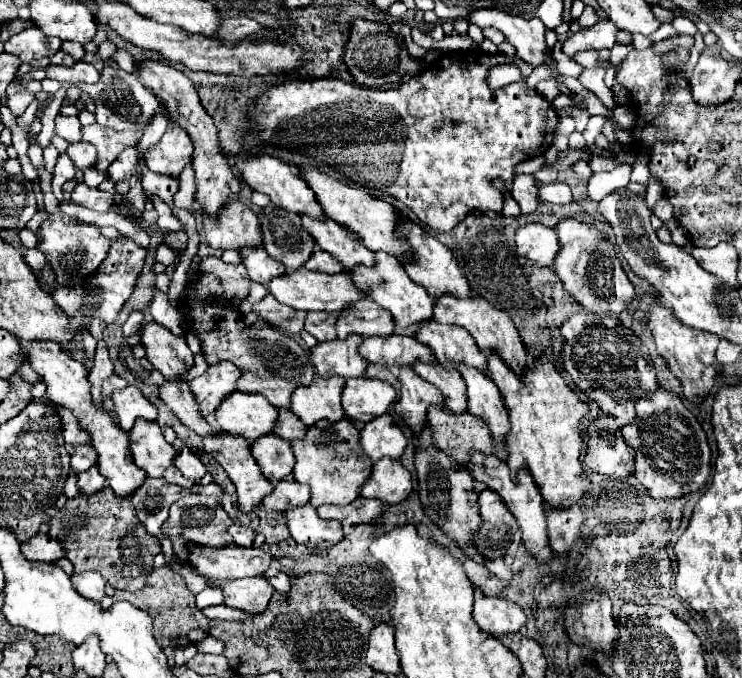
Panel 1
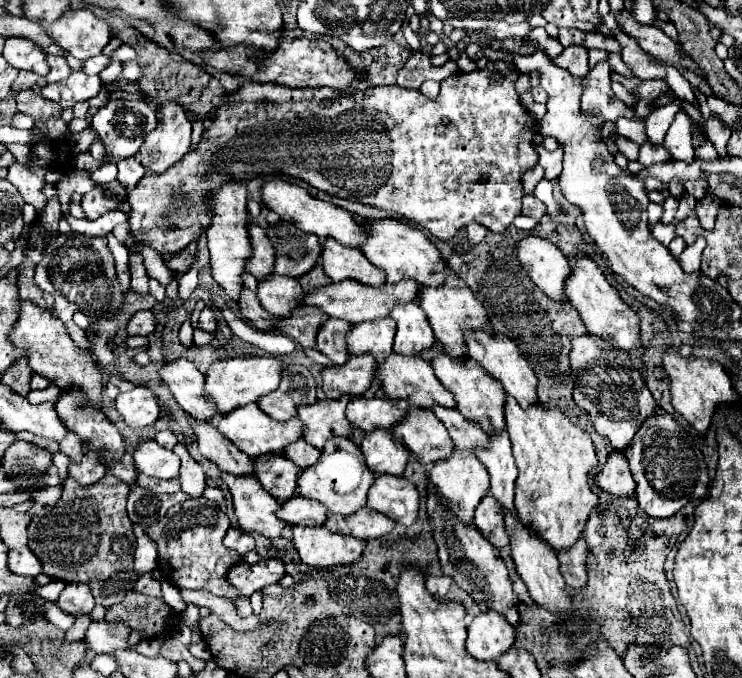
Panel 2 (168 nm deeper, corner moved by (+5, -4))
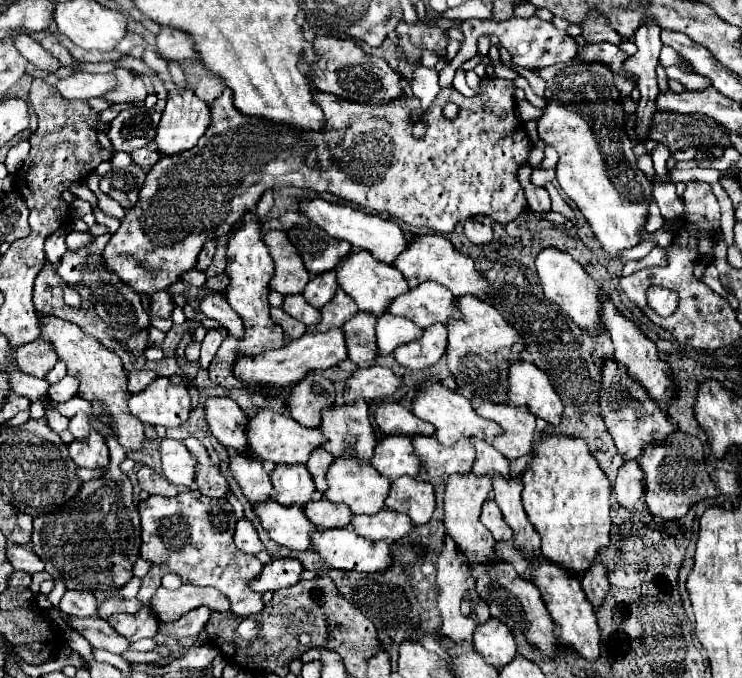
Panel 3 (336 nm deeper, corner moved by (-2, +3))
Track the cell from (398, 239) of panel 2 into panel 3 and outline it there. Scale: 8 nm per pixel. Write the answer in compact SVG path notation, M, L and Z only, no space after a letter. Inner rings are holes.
M421 235L411 239L409 247L395 259L393 265L407 277L411 289L425 281L435 281L445 285L455 297L463 297L463 295L475 295L479 299L495 297L495 291L491 289L491 285L477 273L473 259L469 255L455 251L451 241L445 239L443 235Z

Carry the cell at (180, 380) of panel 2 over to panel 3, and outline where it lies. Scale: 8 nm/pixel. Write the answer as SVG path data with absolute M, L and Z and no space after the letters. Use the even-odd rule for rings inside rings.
M213 397L207 401L205 415L211 427L211 433L217 441L235 451L235 453L251 453L247 449L247 421L249 417L241 411L241 407L229 397Z

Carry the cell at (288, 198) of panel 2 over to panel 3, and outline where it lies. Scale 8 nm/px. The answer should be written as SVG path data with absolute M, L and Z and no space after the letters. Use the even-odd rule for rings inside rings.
M313 199L313 201L301 201L301 213L307 215L311 221L315 221L321 229L325 229L331 237L349 241L353 247L369 251L377 261L383 261L387 265L391 265L395 261L395 257L407 249L407 237L405 231L395 223L395 221L387 221L379 215L371 215L359 209L351 209L349 205L335 205L335 203L327 203L323 199Z

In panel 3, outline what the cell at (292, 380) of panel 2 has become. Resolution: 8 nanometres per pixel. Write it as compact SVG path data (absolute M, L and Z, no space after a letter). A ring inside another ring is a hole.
M309 373L293 387L287 411L303 427L315 429L321 425L321 411L327 405L335 405L335 385L321 373Z

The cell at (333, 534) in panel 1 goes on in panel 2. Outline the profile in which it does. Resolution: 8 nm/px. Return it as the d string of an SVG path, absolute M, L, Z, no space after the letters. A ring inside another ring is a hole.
M292 526L292 544L304 564L320 568L330 568L334 564L350 564L364 550L364 540L328 532L326 526Z

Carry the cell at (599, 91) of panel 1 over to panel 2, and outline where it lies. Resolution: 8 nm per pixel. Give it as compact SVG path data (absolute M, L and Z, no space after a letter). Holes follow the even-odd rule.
M614 132L612 138L614 138L614 144L616 144L616 148L618 148L620 154L624 154L628 160L636 160L636 158L638 158L638 148L640 148L640 146L638 146L636 142L624 138L624 136L618 134L618 132Z

